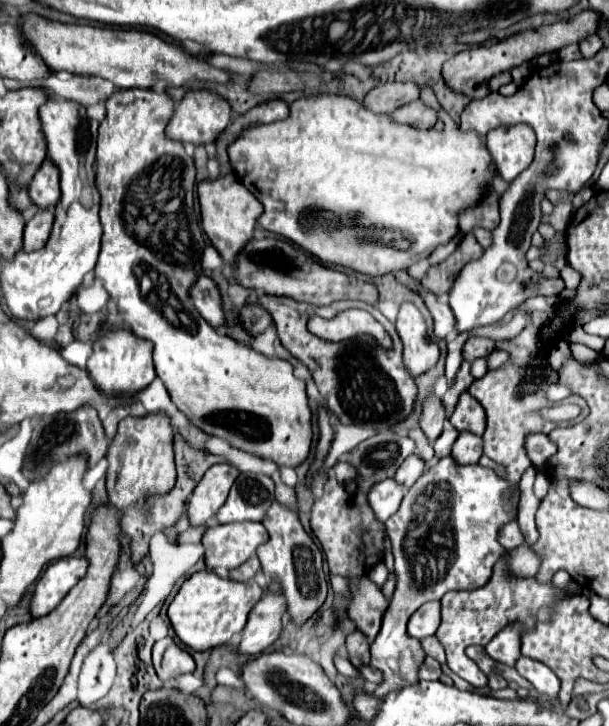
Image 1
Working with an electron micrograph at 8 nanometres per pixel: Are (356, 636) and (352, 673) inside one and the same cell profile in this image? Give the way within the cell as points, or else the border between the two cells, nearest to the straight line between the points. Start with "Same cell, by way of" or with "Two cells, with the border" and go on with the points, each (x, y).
Two cells, with the border (346, 656), (348, 660), (350, 660), (350, 662), (356, 668), (358, 668)

